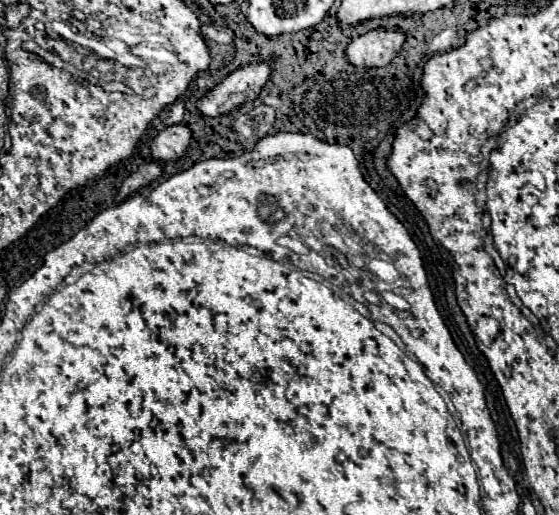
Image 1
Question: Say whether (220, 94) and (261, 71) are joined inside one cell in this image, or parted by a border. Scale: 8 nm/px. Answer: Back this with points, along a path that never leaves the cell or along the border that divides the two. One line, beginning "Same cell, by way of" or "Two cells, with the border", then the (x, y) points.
Same cell, by way of (235, 80)

